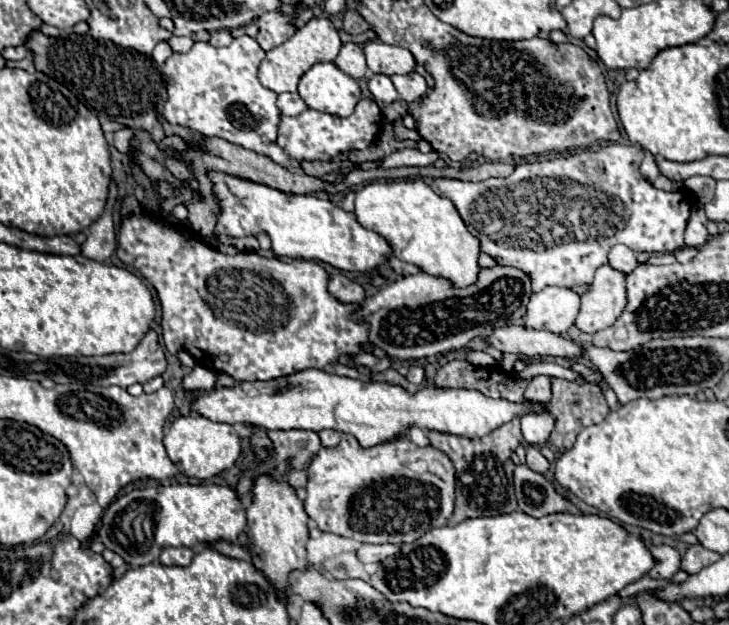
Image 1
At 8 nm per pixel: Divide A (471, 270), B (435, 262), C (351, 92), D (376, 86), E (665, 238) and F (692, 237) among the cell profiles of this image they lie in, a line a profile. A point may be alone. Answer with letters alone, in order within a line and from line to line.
A B
C
D
E
F

